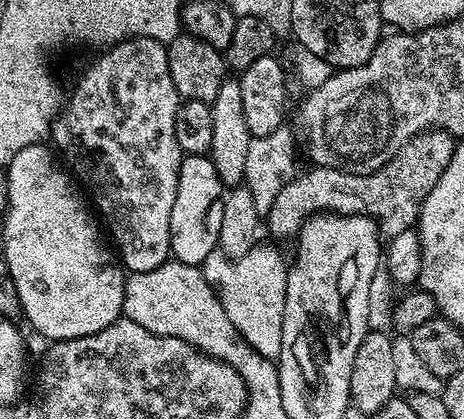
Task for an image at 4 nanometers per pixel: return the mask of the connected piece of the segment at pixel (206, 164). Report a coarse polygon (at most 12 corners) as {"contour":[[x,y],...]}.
{"contour":[[208,154],[180,159],[171,257],[217,253],[226,187]]}

